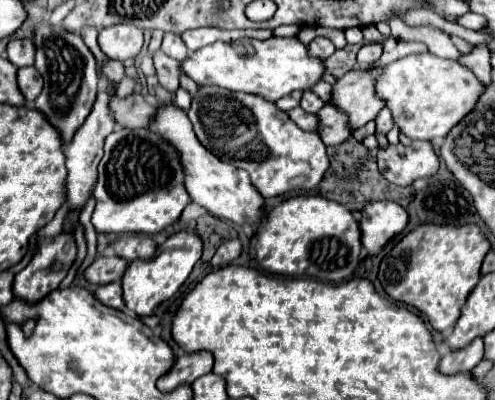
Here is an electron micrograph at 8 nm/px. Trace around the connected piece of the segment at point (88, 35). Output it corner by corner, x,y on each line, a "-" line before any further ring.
85,26
81,31
82,38
90,51
98,60
98,70
102,68
102,65
108,61
108,57
101,51
98,45
98,30
91,26

